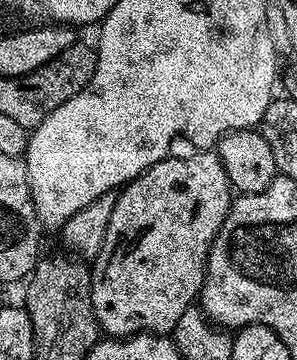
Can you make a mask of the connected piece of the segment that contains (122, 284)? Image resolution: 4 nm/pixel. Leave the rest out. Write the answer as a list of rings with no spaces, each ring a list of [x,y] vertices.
[[[208,149],[192,154],[196,155],[158,161],[137,179],[119,188],[114,213],[110,213],[110,225],[106,225],[102,249],[90,263],[92,311],[105,336],[127,337],[141,333],[167,336],[174,325],[178,325],[178,317],[197,302],[204,284],[208,250],[232,208],[234,192],[226,177],[226,169],[222,169],[219,154]]]

